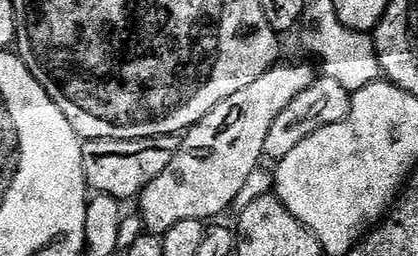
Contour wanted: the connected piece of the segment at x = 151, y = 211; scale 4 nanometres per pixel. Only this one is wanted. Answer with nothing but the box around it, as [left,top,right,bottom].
[139,65,315,235]

